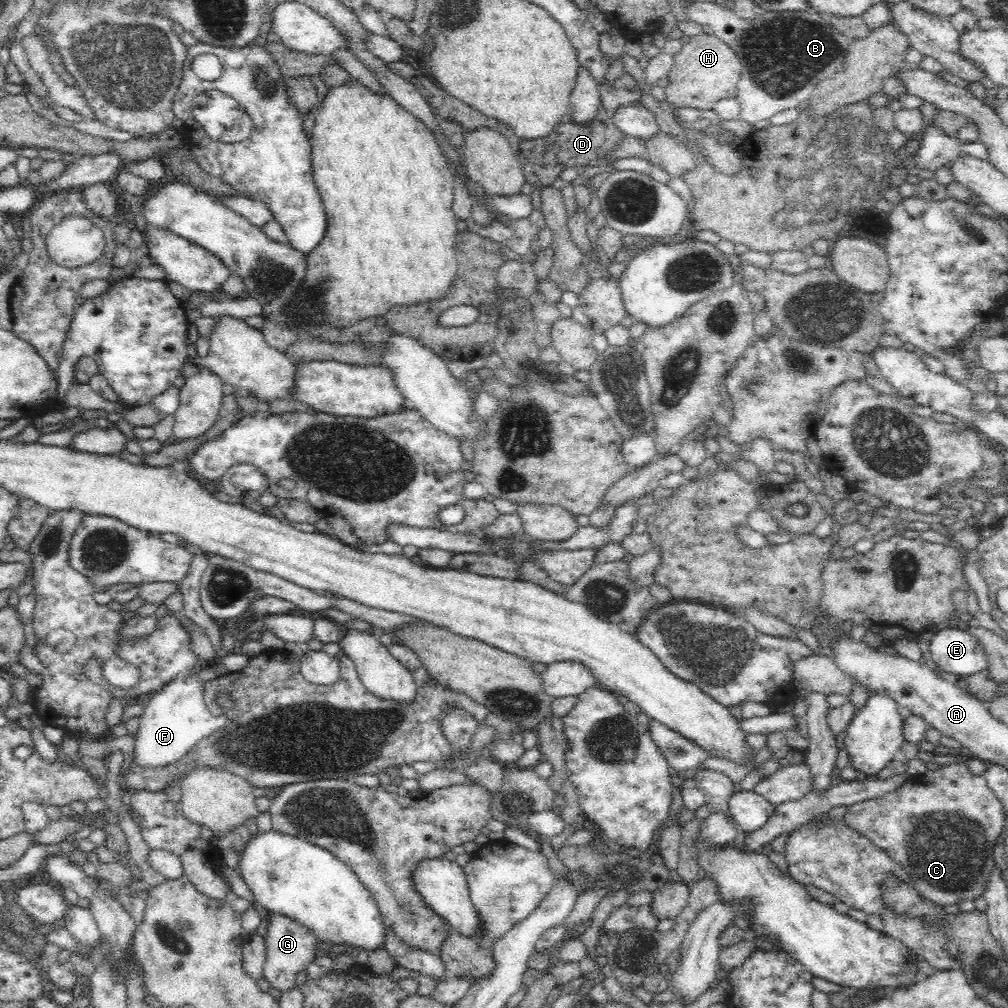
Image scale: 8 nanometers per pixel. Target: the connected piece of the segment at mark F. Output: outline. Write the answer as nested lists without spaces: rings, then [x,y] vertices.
[[[212,663],[201,672],[192,669],[188,674],[170,680],[160,691],[143,701],[140,727],[135,734],[136,764],[145,768],[168,766],[183,758],[202,738],[207,738],[226,725],[224,718],[218,718],[209,712],[204,701],[205,684],[211,667]]]

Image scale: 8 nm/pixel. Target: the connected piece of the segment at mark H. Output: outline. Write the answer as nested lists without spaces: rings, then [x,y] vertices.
[[[708,32],[692,36],[691,41],[673,56],[674,66],[665,87],[665,101],[677,108],[697,108],[713,110],[722,98],[736,97],[737,86],[741,79],[741,62],[737,54],[725,42]]]

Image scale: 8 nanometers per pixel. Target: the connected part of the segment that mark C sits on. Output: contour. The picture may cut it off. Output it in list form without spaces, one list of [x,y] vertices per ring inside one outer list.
[[[965,761],[911,776],[908,782],[904,782],[894,792],[851,804],[842,818],[849,828],[864,834],[894,861],[899,862],[922,896],[942,906],[956,904],[961,898],[973,900],[974,896],[984,892],[990,873],[996,866],[992,848],[1005,833],[1006,812],[1002,801],[996,798],[996,793],[992,792],[984,776],[973,775],[966,766]]]

